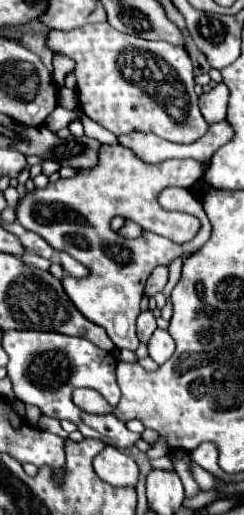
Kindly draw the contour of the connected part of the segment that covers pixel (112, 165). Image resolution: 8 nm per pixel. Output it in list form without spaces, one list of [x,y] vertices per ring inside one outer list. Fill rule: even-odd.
[[[104,145],[100,163],[96,167],[82,169],[72,179],[48,183],[46,189],[28,193],[16,207],[20,225],[42,235],[56,251],[70,253],[90,271],[80,279],[64,277],[62,287],[84,317],[106,329],[108,337],[118,349],[138,347],[136,317],[140,315],[142,287],[146,277],[152,273],[152,265],[148,263],[148,247],[144,247],[142,239],[126,239],[114,233],[110,227],[111,218],[120,215],[124,219],[132,219],[142,229],[164,235],[176,243],[190,241],[200,229],[198,219],[188,213],[164,211],[156,197],[166,187],[192,187],[204,175],[204,171],[204,163],[194,159],[144,163],[128,147]],[[86,201],[90,201],[90,205],[86,205]]]

